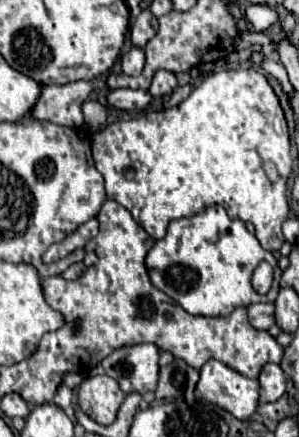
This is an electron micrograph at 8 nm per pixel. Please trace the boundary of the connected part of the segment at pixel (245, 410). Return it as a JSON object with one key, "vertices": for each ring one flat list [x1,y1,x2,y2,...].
{"vertices":[[210,359,200,369,196,389,202,397,226,411,236,419,248,419,258,405,258,379,250,379,230,369,228,365]]}

